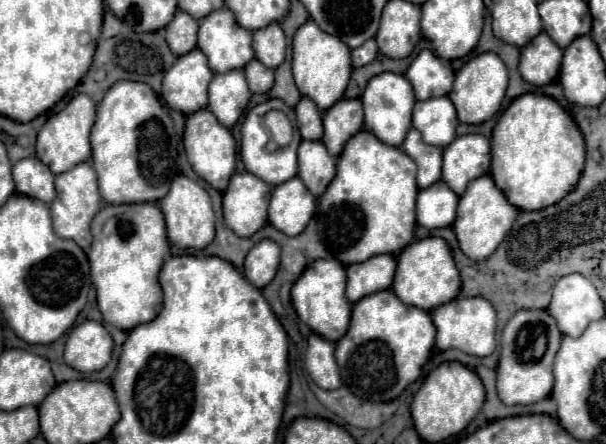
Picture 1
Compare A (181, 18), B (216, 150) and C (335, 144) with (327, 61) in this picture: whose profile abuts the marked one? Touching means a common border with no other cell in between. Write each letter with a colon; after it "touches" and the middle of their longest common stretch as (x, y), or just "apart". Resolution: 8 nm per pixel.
A: apart
B: apart
C: touches (333, 105)

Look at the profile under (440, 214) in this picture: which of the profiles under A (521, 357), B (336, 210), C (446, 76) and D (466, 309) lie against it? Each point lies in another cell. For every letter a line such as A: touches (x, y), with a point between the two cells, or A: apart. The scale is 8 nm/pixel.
A: apart
B: touches (415, 207)
C: apart
D: apart

